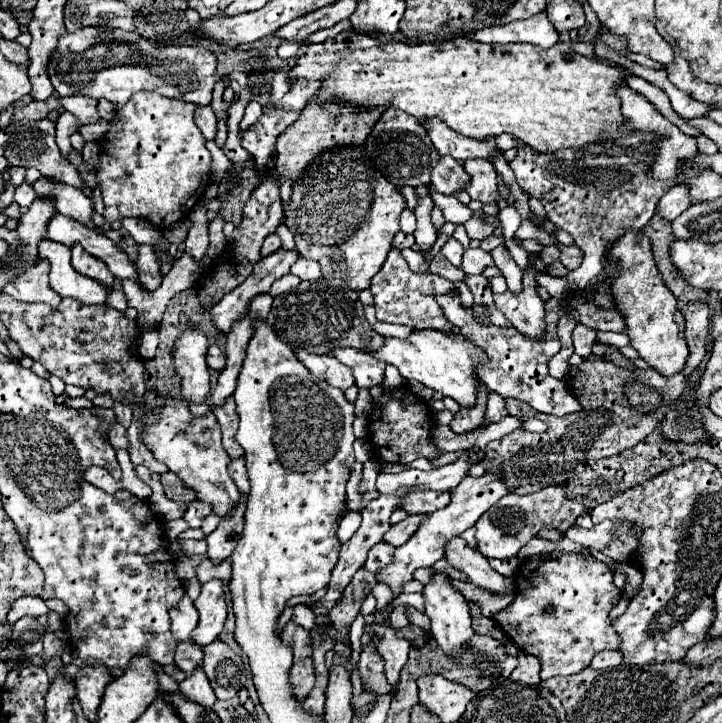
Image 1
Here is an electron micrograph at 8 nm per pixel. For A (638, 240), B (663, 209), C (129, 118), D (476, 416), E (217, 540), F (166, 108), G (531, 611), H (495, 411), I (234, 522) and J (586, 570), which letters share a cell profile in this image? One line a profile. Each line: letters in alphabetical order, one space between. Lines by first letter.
A
B
C F
D
E I
G J
H

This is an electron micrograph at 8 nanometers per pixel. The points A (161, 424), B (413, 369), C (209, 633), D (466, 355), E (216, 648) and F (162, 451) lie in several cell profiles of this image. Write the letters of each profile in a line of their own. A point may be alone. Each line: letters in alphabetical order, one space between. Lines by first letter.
A F
B D
C
E

